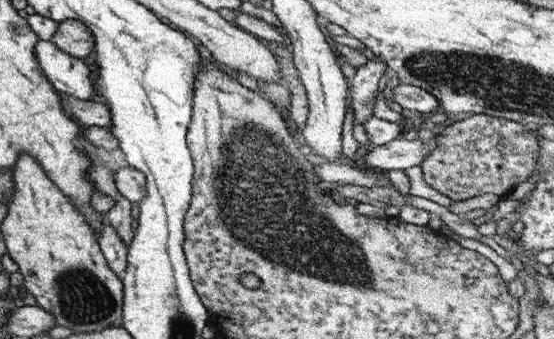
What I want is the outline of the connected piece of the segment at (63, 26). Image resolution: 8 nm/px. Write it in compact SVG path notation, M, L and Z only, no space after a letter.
M66 19L59 23L52 41L60 50L76 57L90 59L95 40L92 31L76 19Z

